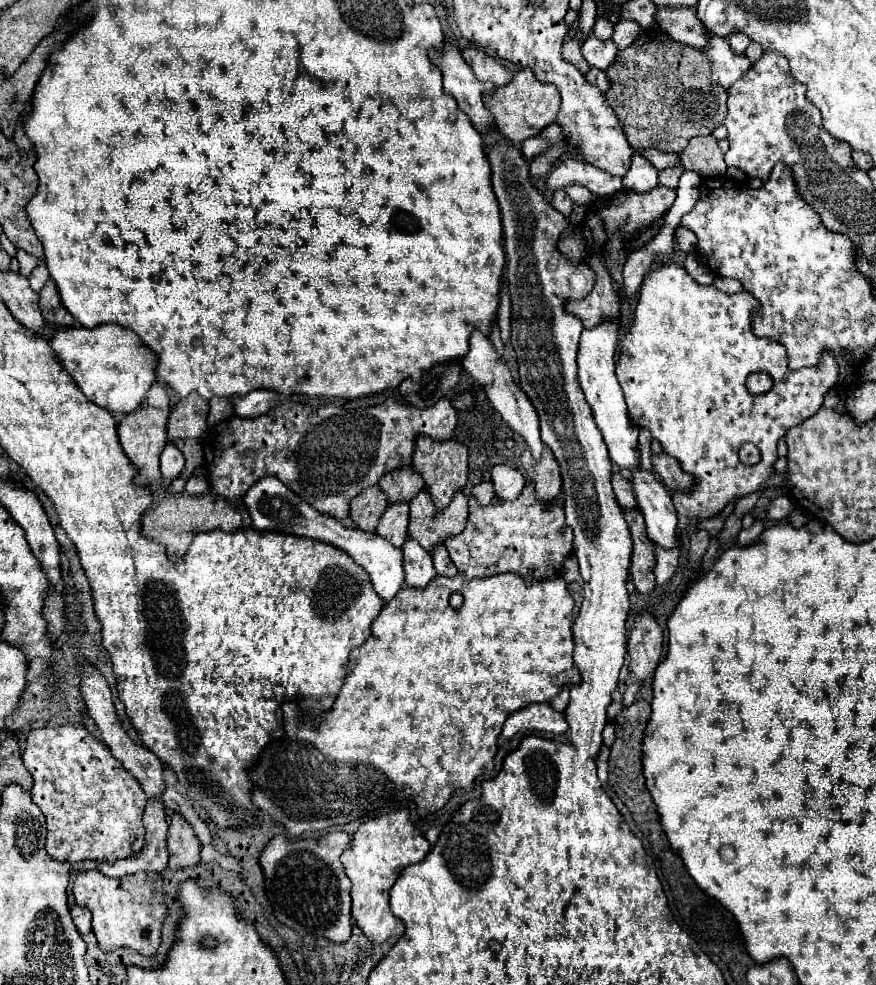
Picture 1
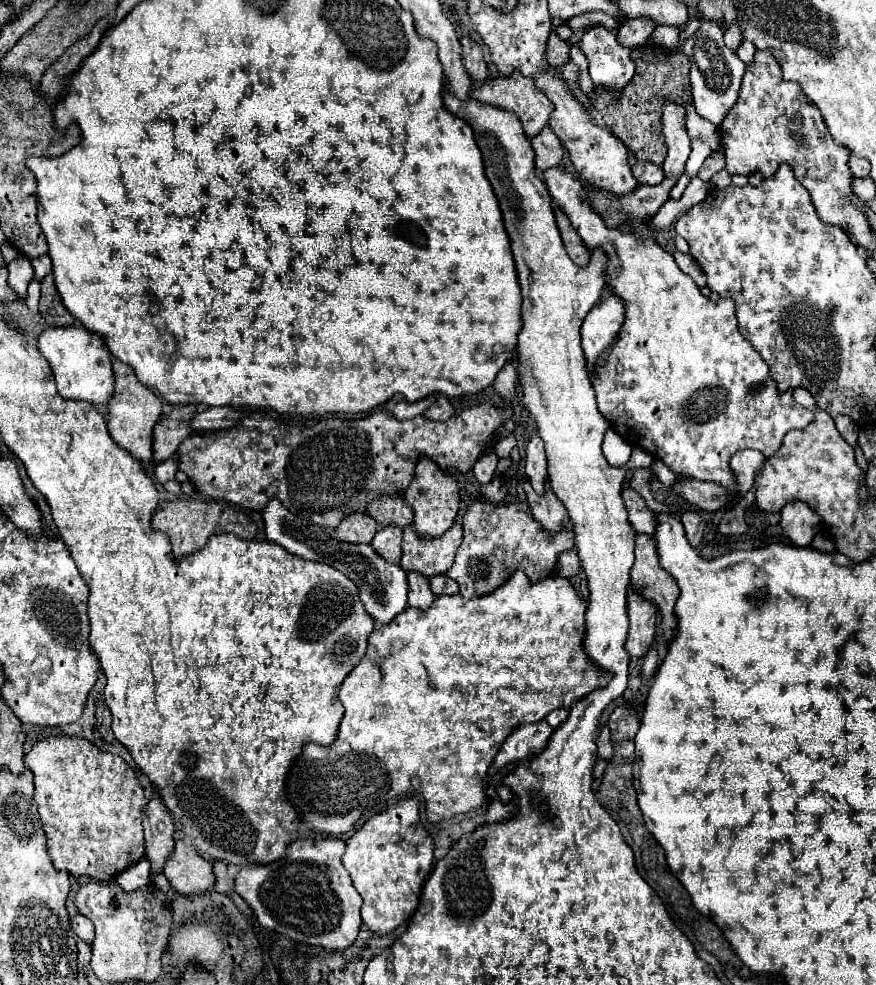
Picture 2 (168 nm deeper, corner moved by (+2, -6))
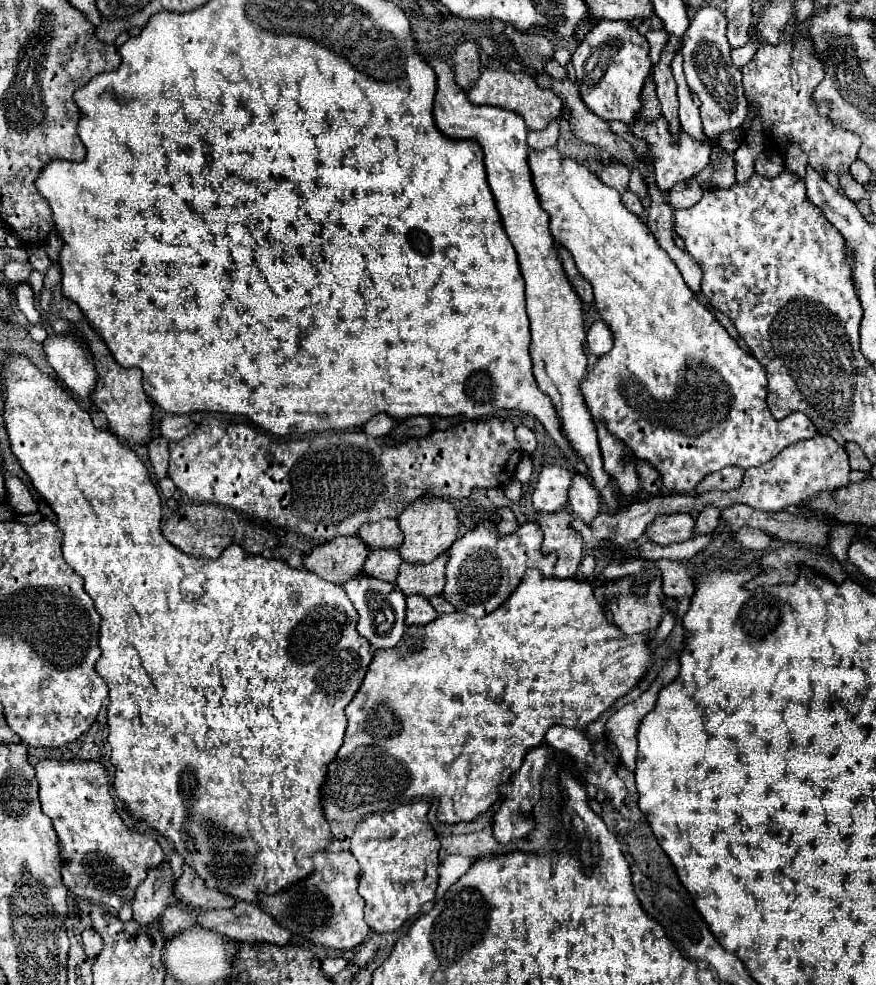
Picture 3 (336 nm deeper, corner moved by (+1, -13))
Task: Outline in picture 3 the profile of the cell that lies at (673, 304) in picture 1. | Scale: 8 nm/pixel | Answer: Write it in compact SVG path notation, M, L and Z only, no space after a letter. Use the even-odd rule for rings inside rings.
M547 148L543 152L535 152L529 150L529 166L533 172L533 184L539 196L539 202L543 204L543 208L549 212L551 220L551 234L555 240L559 240L575 258L575 264L579 268L579 272L583 274L583 278L587 278L593 284L593 294L595 294L595 304L597 310L601 314L601 318L611 326L613 330L613 338L615 344L613 348L603 354L595 368L587 374L585 382L583 382L583 394L587 400L587 406L593 414L593 418L603 420L603 424L607 426L607 430L611 434L615 434L619 440L623 440L627 444L627 448L631 448L631 452L649 462L653 468L659 470L663 484L669 490L677 490L677 492L691 492L707 474L717 472L725 466L741 466L741 468L751 468L751 466L761 466L765 462L769 462L771 458L775 458L783 448L787 448L789 444L797 442L797 440L807 440L817 436L817 428L815 424L803 414L803 412L793 412L787 418L781 420L781 428L779 428L779 420L773 418L769 404L767 404L767 374L763 370L763 366L755 360L753 354L745 352L735 338L729 336L729 332L721 326L721 322L703 306L695 300L695 294L691 292L691 288L687 288L687 284L683 282L683 276L679 274L675 262L671 262L669 254L657 244L655 236L651 234L651 230L647 228L647 224L643 220L639 220L639 216L635 216L633 212L629 212L623 204L621 204L621 194L609 186L605 186L589 168L585 168L583 164L571 160L571 158L561 158L561 154L557 152L557 148Z

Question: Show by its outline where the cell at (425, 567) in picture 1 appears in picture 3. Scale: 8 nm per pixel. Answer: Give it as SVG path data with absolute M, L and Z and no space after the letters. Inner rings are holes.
M421 594L407 596L407 624L427 624L437 618L437 610Z

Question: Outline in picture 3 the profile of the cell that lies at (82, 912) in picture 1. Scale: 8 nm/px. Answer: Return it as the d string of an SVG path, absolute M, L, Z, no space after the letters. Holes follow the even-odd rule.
M87 928L87 930L83 930L83 934L81 934L81 944L83 944L83 948L85 948L85 954L89 956L89 958L95 958L97 954L99 954L99 950L101 950L101 946L103 946L103 942L101 942L101 936L93 930L93 928Z

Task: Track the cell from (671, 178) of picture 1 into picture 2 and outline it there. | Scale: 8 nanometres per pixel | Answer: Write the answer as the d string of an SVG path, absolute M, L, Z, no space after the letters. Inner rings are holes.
M670 99L664 101L662 135L668 147L668 153L662 165L664 175L680 177L684 173L684 165L690 155L690 137L686 131L686 109Z

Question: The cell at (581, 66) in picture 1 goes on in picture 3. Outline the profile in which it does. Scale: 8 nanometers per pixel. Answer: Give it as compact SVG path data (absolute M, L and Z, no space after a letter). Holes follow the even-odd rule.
M507 26L505 36L511 36L515 48L517 48L517 56L521 62L525 62L527 66L531 66L533 70L543 70L545 62L553 58L555 52L555 44L543 36L543 34L529 34L529 32L519 32L513 26Z

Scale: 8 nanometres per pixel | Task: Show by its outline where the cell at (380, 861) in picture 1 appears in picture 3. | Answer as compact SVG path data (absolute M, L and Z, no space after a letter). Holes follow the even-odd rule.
M429 802L403 804L389 814L373 814L357 824L351 836L351 854L359 862L359 894L365 900L365 922L371 930L395 932L405 920L417 916L435 898L439 840L427 822Z

